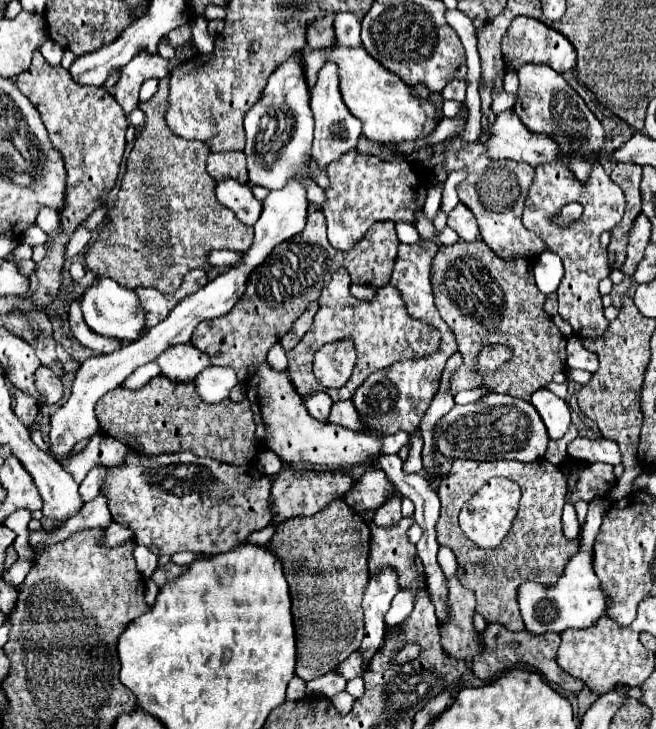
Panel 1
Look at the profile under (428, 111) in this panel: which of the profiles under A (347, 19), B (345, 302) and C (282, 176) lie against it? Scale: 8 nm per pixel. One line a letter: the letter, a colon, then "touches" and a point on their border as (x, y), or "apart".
A: touches (347, 47)
B: apart
C: touches (304, 70)

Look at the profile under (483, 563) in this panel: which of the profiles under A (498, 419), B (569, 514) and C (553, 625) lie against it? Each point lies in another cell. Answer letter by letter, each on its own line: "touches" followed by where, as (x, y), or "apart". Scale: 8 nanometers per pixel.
A: touches (489, 460)
B: touches (562, 526)
C: touches (542, 584)

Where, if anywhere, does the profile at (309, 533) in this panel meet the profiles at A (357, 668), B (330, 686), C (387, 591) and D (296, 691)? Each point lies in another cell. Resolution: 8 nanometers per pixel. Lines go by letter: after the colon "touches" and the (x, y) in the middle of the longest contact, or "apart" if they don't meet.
A: touches (345, 658)
B: touches (321, 676)
C: touches (362, 612)
D: touches (300, 678)

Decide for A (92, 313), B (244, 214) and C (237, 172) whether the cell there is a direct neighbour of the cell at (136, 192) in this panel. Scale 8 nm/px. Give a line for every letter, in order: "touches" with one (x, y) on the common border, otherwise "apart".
A: touches (116, 281)
B: touches (229, 208)
C: touches (208, 171)

